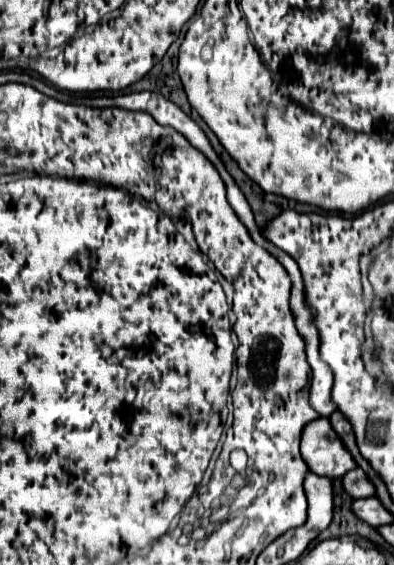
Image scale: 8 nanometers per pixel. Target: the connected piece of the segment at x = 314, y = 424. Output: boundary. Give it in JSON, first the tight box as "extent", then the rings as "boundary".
{"extent":[301,417,357,479],"boundary":[[[325,417],[311,421],[303,429],[301,455],[315,475],[329,479],[341,479],[347,471],[357,467],[351,453],[341,443],[341,437],[333,433],[333,427]]]}

